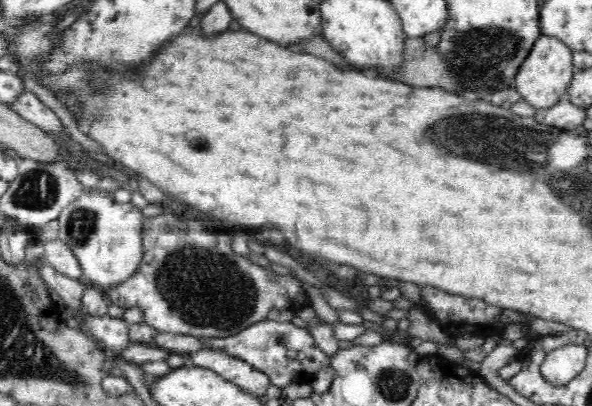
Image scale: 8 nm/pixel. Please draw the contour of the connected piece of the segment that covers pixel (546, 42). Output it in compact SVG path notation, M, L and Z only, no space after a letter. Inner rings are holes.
M542 34L534 43L526 60L520 65L513 80L515 88L526 102L529 102L536 110L544 110L565 99L575 72L573 51L561 40Z

